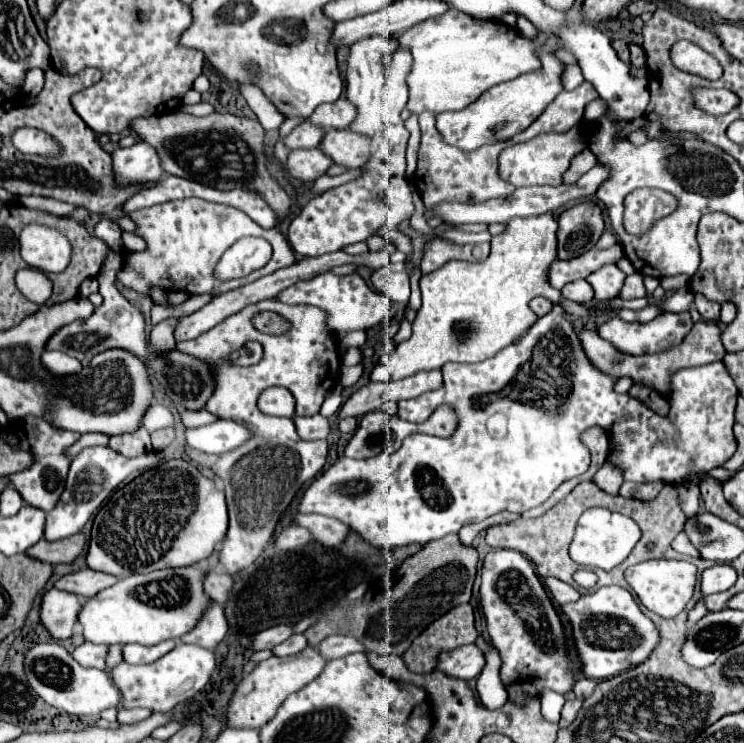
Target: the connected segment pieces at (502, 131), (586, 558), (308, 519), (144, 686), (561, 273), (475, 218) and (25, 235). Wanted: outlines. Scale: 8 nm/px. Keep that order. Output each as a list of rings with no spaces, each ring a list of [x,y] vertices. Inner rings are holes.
[[[552,35],[546,43],[538,47],[538,57],[542,61],[542,69],[526,73],[516,77],[514,81],[500,83],[480,95],[472,105],[468,105],[462,111],[450,111],[436,115],[436,129],[442,135],[442,141],[448,145],[454,145],[462,151],[474,151],[476,147],[482,147],[486,143],[506,141],[524,131],[552,99],[562,91],[562,73],[564,65],[560,59],[552,55],[552,51],[558,49],[558,39]]]
[[[594,507],[594,509],[584,511],[578,521],[576,535],[570,545],[570,557],[580,565],[600,567],[600,569],[610,571],[612,567],[620,565],[630,555],[638,539],[640,539],[640,527],[632,519],[624,517],[622,513],[612,513],[608,509]]]
[[[294,515],[294,525],[306,527],[314,541],[324,545],[324,547],[338,547],[346,535],[348,535],[348,527],[344,527],[344,523],[340,523],[338,519],[332,517],[324,517],[324,515]]]
[[[178,643],[170,653],[166,653],[154,663],[130,665],[122,661],[116,667],[112,667],[108,673],[114,685],[118,687],[118,691],[122,693],[122,707],[128,707],[128,709],[144,707],[150,711],[170,711],[174,705],[196,695],[208,683],[214,667],[216,667],[216,659],[212,651],[204,647],[196,647],[196,645]]]
[[[614,245],[610,249],[592,249],[580,257],[568,259],[568,261],[554,261],[548,267],[548,283],[554,289],[562,289],[566,283],[572,283],[576,279],[586,279],[590,273],[594,273],[596,269],[608,265],[608,263],[616,263],[618,259],[624,257],[624,249],[622,245]]]
[[[604,165],[592,167],[588,173],[584,173],[574,185],[556,185],[556,187],[520,187],[508,197],[500,199],[490,199],[484,203],[474,203],[474,205],[464,205],[464,203],[442,203],[436,207],[432,213],[450,221],[450,223],[508,223],[514,217],[530,217],[530,215],[542,215],[550,209],[558,209],[560,205],[572,205],[588,195],[594,195],[598,187],[610,177],[610,169]]]
[[[28,225],[20,235],[22,259],[44,273],[60,273],[70,261],[70,243],[56,229],[44,225]]]

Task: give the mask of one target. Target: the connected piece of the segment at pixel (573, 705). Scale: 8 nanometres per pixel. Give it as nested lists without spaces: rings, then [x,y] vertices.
[[[572,699],[572,701],[566,701],[564,707],[562,707],[562,717],[560,717],[560,727],[568,727],[568,723],[572,723],[572,719],[576,719],[576,713],[580,711],[582,707],[582,701],[580,699]]]

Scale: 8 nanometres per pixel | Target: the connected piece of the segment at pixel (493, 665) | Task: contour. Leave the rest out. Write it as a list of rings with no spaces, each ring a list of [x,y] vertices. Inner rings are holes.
[[[478,635],[476,645],[480,647],[480,651],[484,653],[484,659],[486,659],[486,667],[484,667],[482,675],[478,677],[478,685],[476,685],[480,701],[486,709],[498,709],[508,699],[508,693],[500,679],[500,655],[498,655],[496,647],[492,647],[482,635]]]

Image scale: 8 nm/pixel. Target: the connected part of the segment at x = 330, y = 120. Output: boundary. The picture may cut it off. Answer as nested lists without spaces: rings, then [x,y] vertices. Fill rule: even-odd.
[[[340,97],[334,103],[316,107],[316,111],[308,117],[308,121],[312,125],[328,131],[328,129],[342,129],[342,125],[352,123],[354,117],[356,117],[356,107],[352,107],[352,103],[348,103],[348,99]]]

